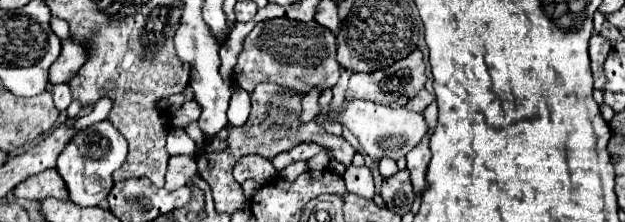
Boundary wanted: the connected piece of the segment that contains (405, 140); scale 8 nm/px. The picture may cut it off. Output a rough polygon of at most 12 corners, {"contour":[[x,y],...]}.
{"contour":[[363,99],[317,115],[365,153],[405,157],[429,133],[421,113]]}

